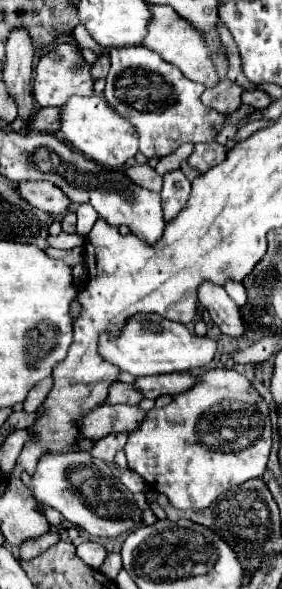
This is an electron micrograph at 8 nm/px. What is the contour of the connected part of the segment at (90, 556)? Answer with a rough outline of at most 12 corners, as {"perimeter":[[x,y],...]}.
{"perimeter":[[99,543],[77,546],[77,554],[91,568],[101,568],[108,552]]}

